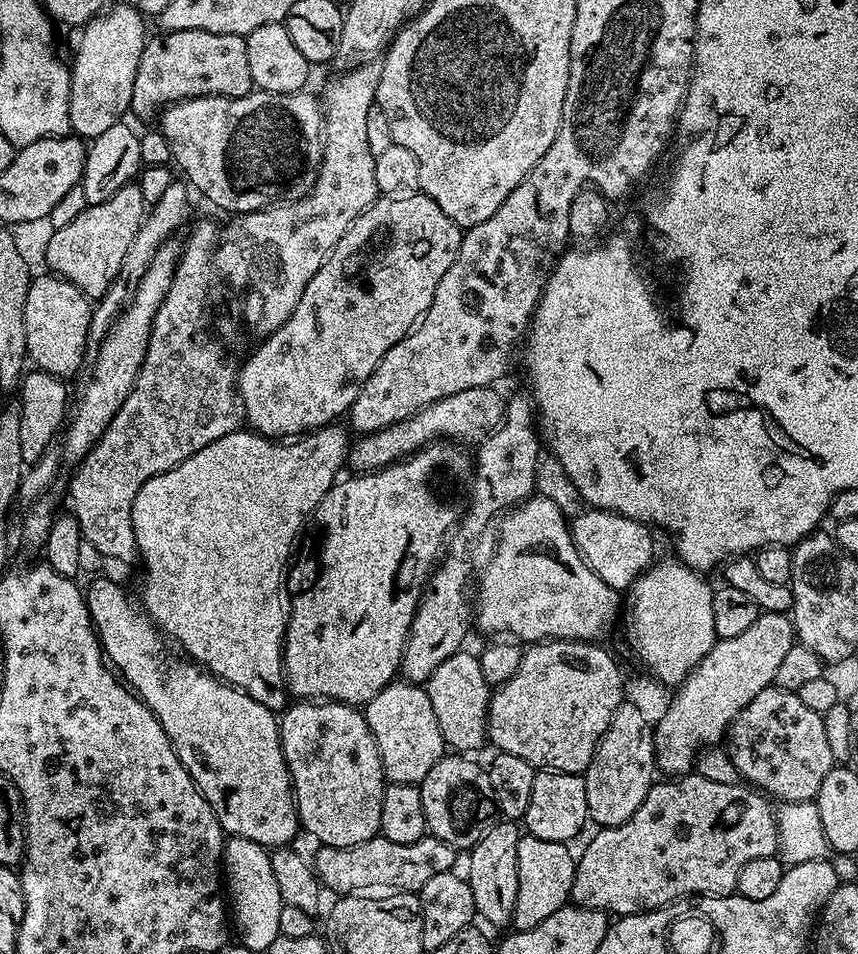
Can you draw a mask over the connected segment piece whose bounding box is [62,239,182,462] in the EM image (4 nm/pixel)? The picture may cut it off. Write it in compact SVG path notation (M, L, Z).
M170 239L154 254L146 274L132 290L132 298L120 313L104 341L95 349L96 361L92 364L92 381L84 388L80 402L71 409L70 419L62 432L62 456L65 461L79 462L84 455L98 442L110 426L114 414L126 402L134 382L138 378L138 370L142 366L142 358L146 356L146 346L150 342L150 330L154 326L154 314L158 314L158 306L162 306L162 298L166 298L166 290L170 290L170 282L174 278L176 263L180 260L181 245Z

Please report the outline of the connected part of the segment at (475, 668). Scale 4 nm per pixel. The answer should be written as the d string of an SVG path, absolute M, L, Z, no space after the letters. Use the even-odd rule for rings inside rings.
M461 650L454 653L426 682L430 706L434 706L434 714L438 717L438 730L442 730L442 738L449 749L460 754L476 754L488 740L488 701L490 686L486 678L482 678L482 666L479 655Z

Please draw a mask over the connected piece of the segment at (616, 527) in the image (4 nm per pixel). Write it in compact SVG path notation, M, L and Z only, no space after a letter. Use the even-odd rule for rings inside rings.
M605 508L583 509L570 520L572 537L582 558L592 570L606 582L606 586L617 590L631 589L632 584L646 569L654 563L652 555L656 552L656 544L652 541L653 529L641 520L626 518L620 512L607 512Z

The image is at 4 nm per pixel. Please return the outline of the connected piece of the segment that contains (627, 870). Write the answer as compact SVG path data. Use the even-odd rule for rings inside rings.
M685 774L662 780L653 783L652 789L649 790L642 802L642 806L638 806L638 810L634 810L630 819L613 828L600 828L593 834L592 841L585 846L584 853L579 853L576 862L574 886L570 897L571 903L581 908L597 908L619 918L621 916L633 916L639 912L652 912L655 908L664 908L667 904L672 904L676 900L683 900L694 895L730 896L736 892L738 874L742 874L742 866L746 866L746 862L754 862L754 858L777 855L780 835L776 829L776 812L774 808L767 804L769 801L759 791L753 790L740 782L734 784L710 782L710 778L702 778L695 774Z

